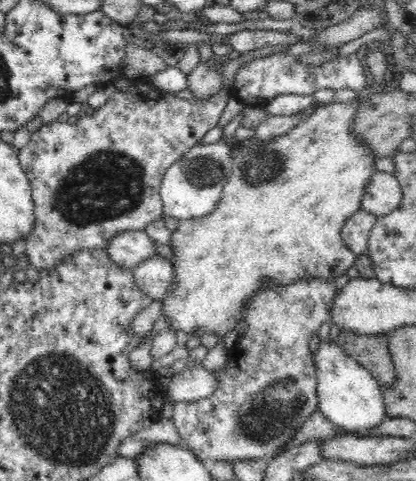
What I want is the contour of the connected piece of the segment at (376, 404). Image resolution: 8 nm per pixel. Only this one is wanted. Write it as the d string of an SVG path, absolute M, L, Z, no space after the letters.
M330 339L322 341L313 357L317 373L317 409L336 427L351 433L376 429L386 417L382 388L376 378Z

